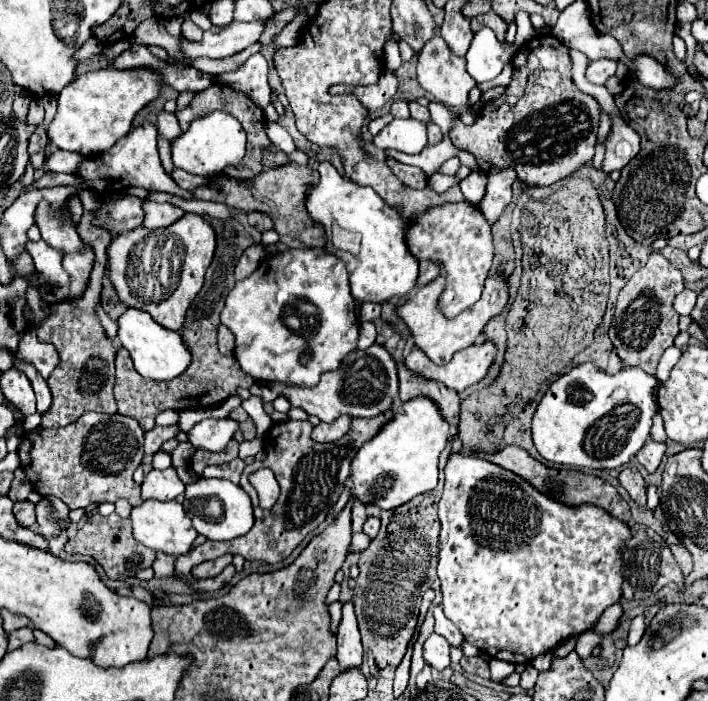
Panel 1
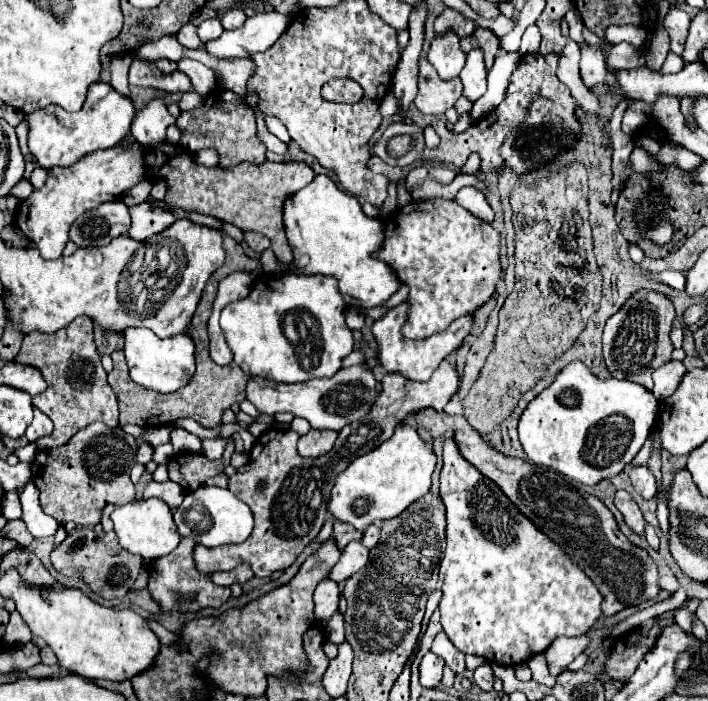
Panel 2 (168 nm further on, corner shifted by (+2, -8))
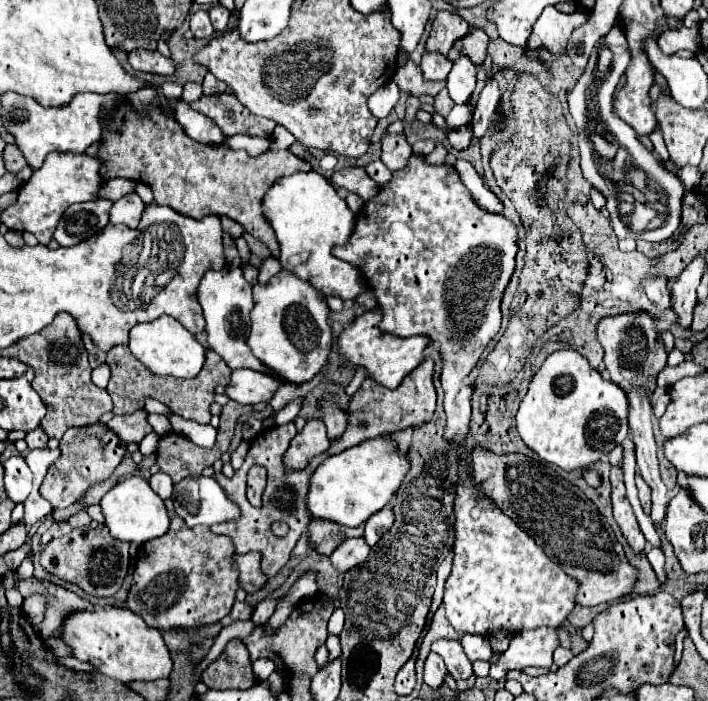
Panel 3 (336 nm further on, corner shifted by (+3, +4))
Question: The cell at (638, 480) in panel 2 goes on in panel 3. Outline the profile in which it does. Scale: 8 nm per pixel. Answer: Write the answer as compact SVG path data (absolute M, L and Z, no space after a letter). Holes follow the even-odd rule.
M636 476L636 486L638 486L638 498L640 498L640 504L644 508L646 514L650 514L650 488L648 484L642 480L642 476Z

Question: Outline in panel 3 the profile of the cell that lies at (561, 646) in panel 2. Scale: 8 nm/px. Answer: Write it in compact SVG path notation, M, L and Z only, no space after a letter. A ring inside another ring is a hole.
M536 628L518 632L500 660L490 666L490 676L500 680L508 670L523 670L528 666L550 668L552 652L558 648L556 628Z

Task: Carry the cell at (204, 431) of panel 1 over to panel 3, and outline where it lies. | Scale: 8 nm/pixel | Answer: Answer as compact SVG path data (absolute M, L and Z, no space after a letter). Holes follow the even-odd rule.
M148 414L148 424L150 424L152 430L154 430L156 434L160 434L160 436L164 436L164 432L170 430L170 422L168 422L168 418L162 416L162 414Z

